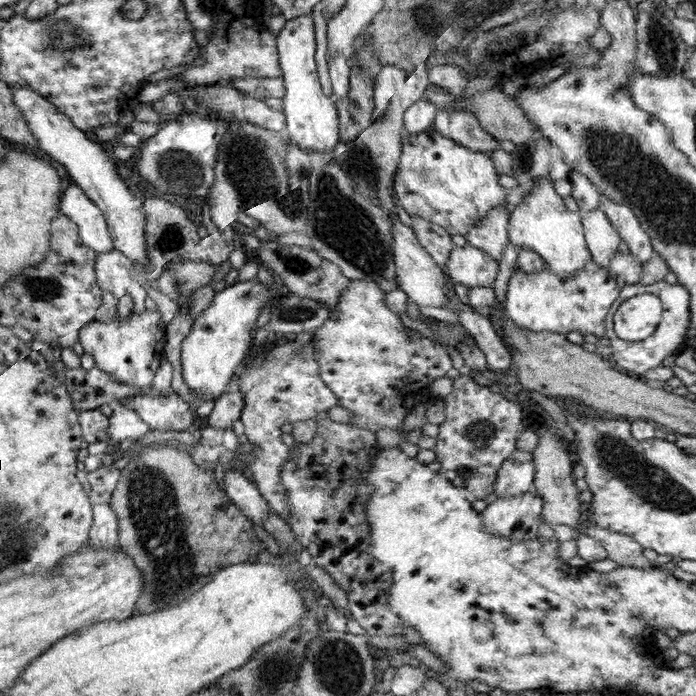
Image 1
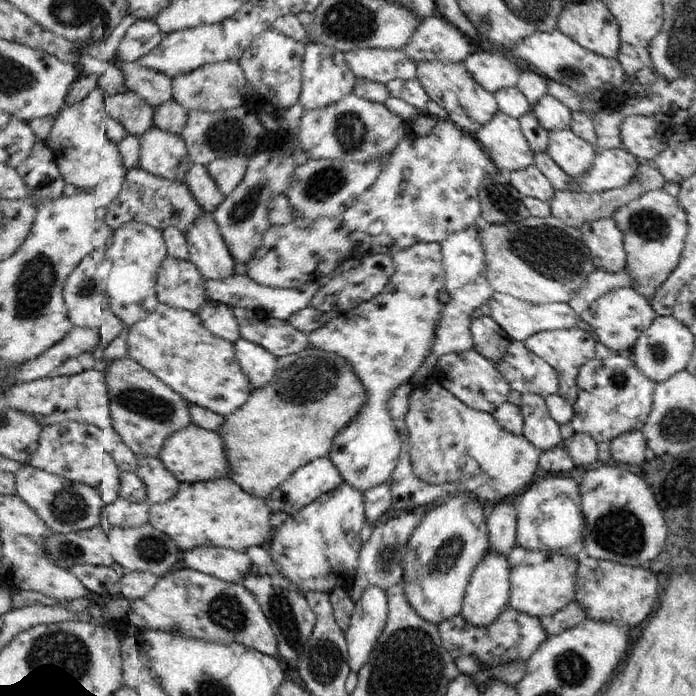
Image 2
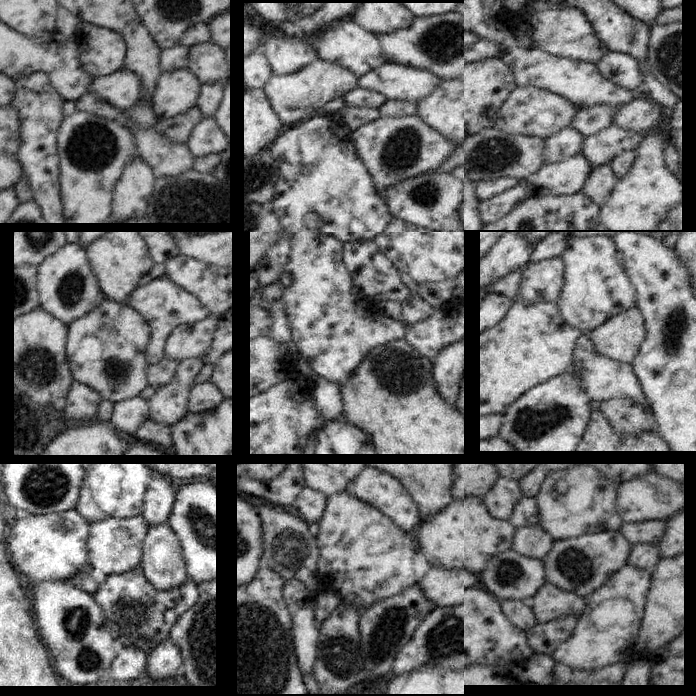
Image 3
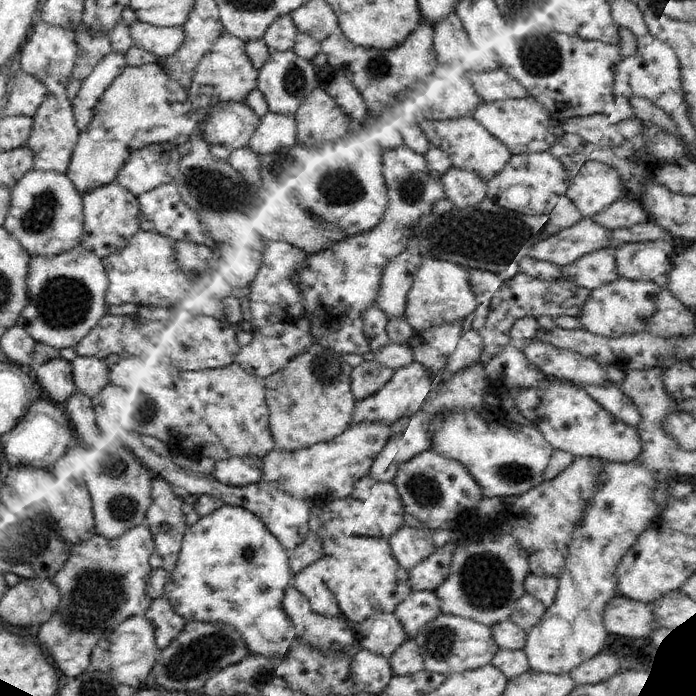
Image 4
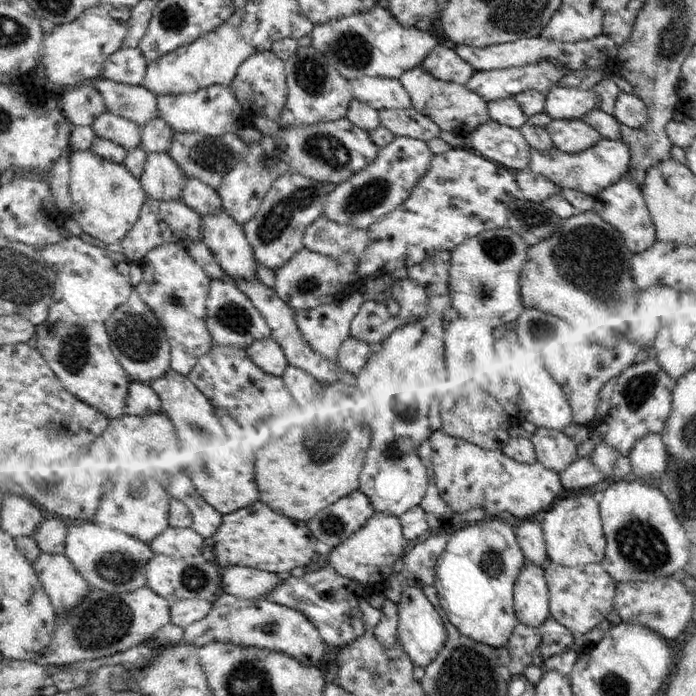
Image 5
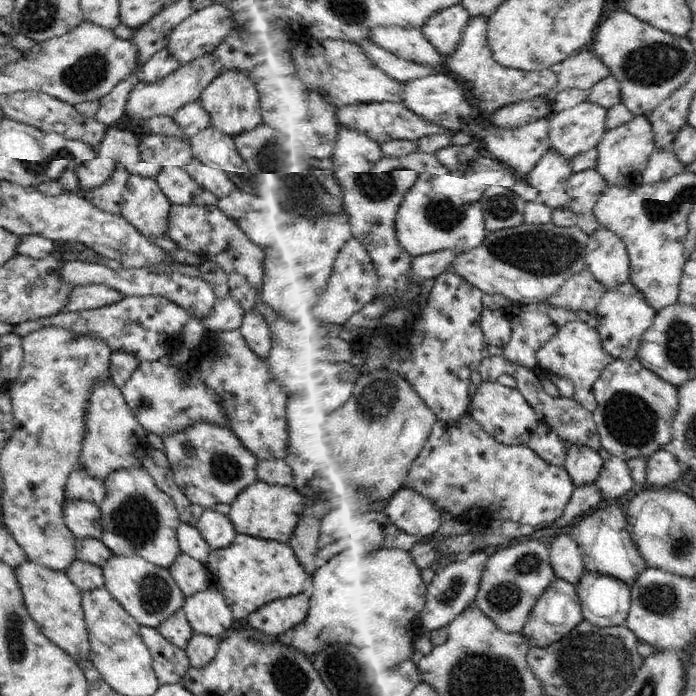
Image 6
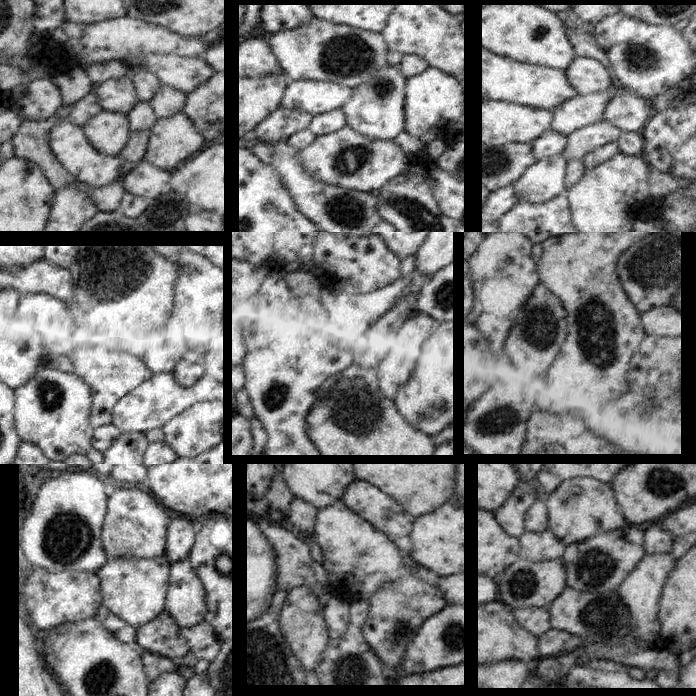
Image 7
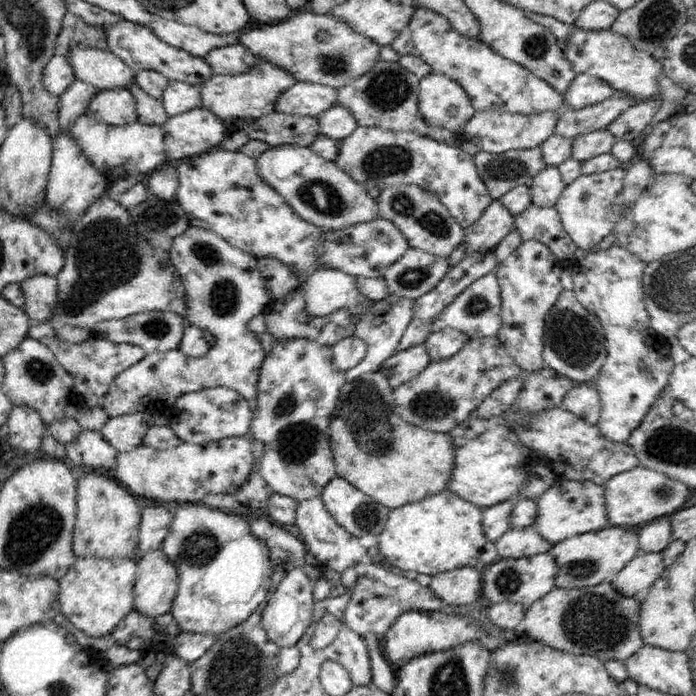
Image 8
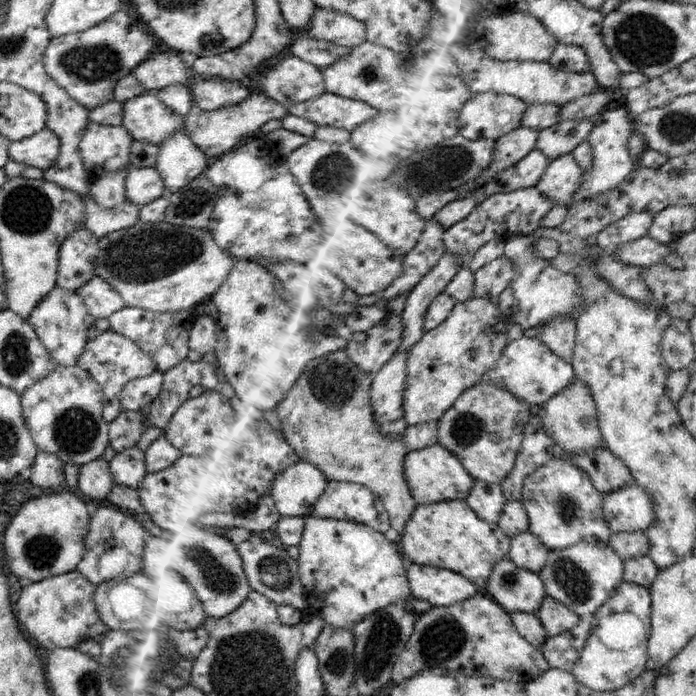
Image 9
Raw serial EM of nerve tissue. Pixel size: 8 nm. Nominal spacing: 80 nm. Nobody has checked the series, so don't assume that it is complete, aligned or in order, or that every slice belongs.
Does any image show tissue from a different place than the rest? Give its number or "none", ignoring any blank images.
1

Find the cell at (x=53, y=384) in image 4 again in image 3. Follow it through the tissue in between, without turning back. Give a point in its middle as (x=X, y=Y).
(x=126, y=416)

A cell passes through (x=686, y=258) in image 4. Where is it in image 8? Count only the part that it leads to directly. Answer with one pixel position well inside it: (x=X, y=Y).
(x=588, y=208)

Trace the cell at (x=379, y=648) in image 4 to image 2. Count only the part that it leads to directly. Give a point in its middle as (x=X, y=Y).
(x=148, y=550)

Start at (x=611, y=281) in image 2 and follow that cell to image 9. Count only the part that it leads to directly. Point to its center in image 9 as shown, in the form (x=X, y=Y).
(x=102, y=300)

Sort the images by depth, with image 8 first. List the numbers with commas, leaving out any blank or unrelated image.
8, 5, 7, 2, 3, 9, 6, 4

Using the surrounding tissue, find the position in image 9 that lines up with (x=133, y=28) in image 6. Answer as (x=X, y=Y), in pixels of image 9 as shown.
(x=593, y=7)

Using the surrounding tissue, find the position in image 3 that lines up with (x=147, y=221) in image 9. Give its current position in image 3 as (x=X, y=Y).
(x=204, y=172)

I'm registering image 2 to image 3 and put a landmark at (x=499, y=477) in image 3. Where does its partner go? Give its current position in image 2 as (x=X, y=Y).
(x=161, y=460)

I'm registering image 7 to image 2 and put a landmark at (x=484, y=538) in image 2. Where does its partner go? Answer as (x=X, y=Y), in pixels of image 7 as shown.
(x=196, y=556)

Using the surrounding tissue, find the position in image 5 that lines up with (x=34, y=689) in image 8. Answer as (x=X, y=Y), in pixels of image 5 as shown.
(x=638, y=683)

